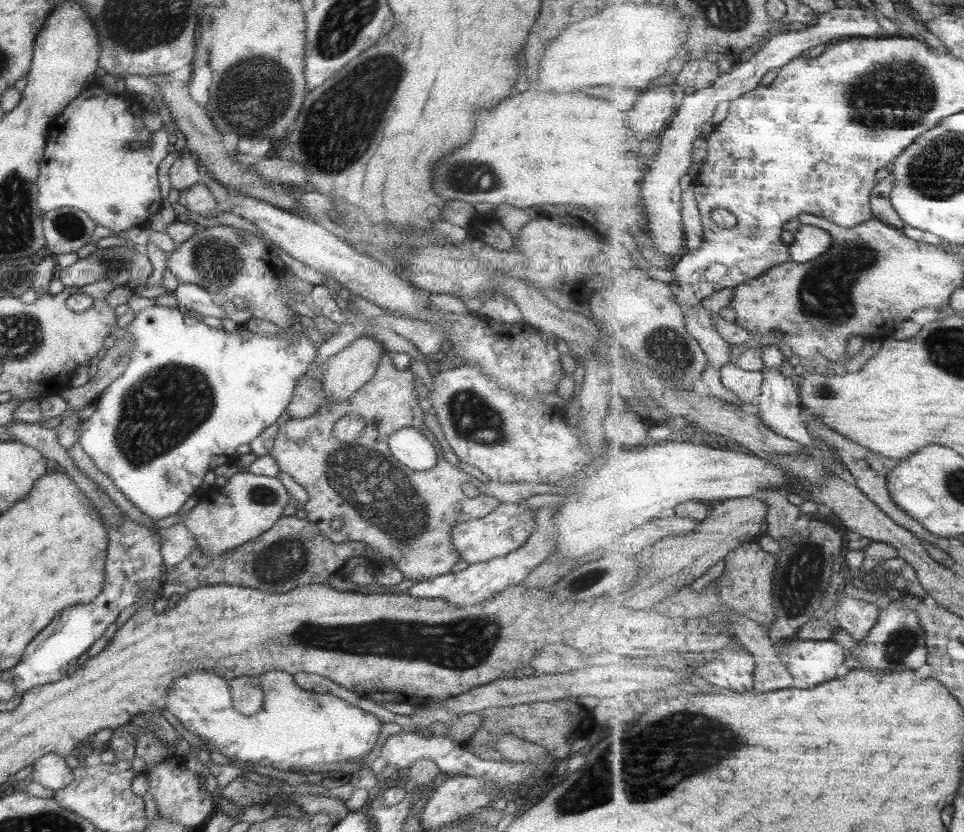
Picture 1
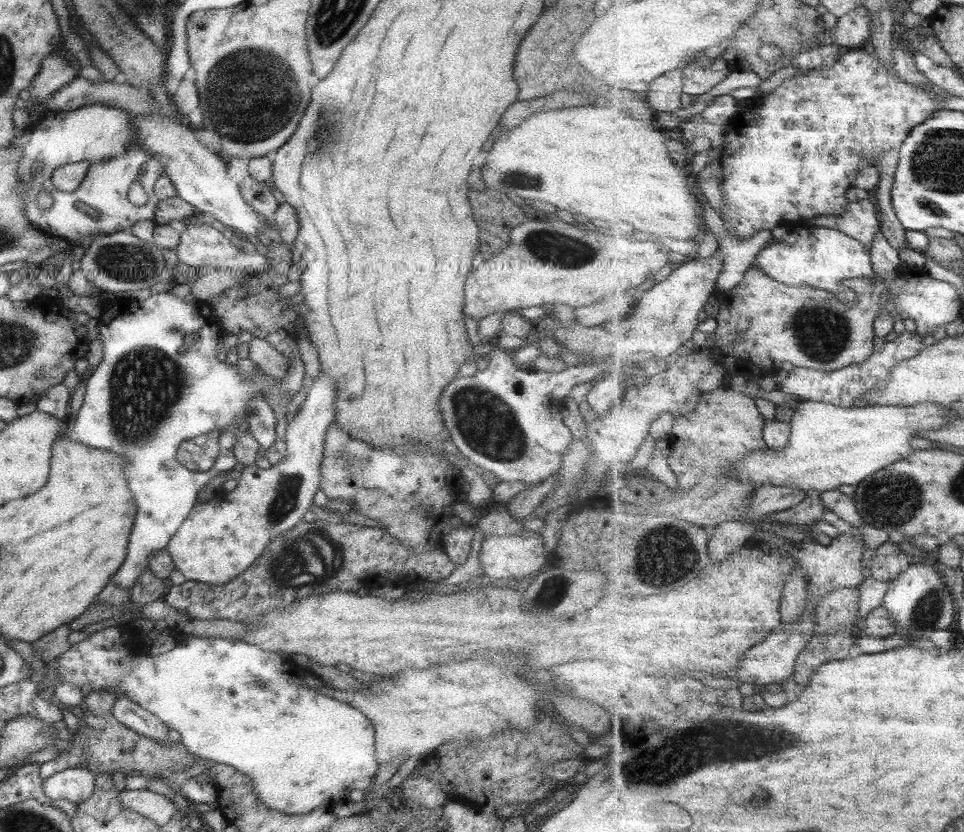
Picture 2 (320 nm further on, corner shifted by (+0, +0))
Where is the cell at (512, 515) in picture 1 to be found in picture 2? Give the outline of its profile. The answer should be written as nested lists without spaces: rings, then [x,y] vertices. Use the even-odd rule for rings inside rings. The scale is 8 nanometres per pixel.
[[[524,529],[515,535],[505,534],[502,537],[485,533],[478,556],[483,576],[491,578],[492,581],[497,578],[509,578],[511,584],[513,580],[523,578],[524,584],[541,570],[543,564],[547,563],[546,555],[539,533]]]

